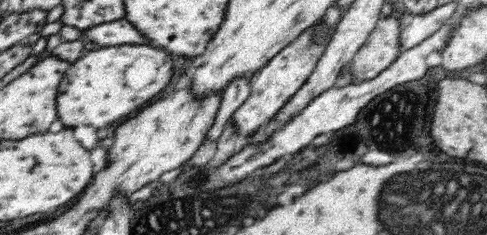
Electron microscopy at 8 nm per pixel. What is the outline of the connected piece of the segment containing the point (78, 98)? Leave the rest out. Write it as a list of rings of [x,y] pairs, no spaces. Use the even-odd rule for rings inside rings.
[[[152,46],[98,47],[76,60],[64,74],[56,108],[66,126],[98,126],[104,128],[130,112],[136,112],[144,102],[160,94],[174,74],[174,64],[164,50]]]

